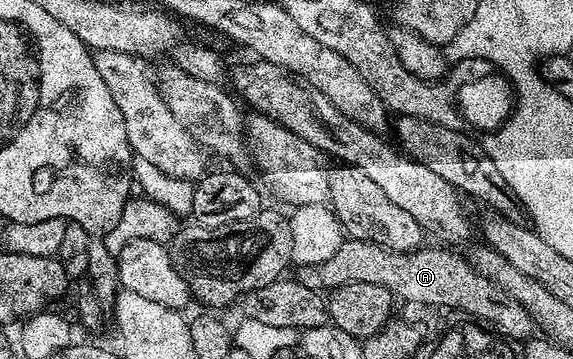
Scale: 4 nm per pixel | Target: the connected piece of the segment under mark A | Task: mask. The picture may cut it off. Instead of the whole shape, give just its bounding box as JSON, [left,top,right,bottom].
[297,238,536,342]

